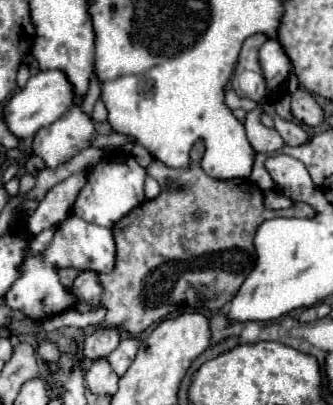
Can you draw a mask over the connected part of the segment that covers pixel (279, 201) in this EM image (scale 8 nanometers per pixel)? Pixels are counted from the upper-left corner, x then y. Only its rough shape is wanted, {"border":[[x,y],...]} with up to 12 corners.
{"border":[[265,194],[265,206],[289,208],[291,198],[277,194]]}

